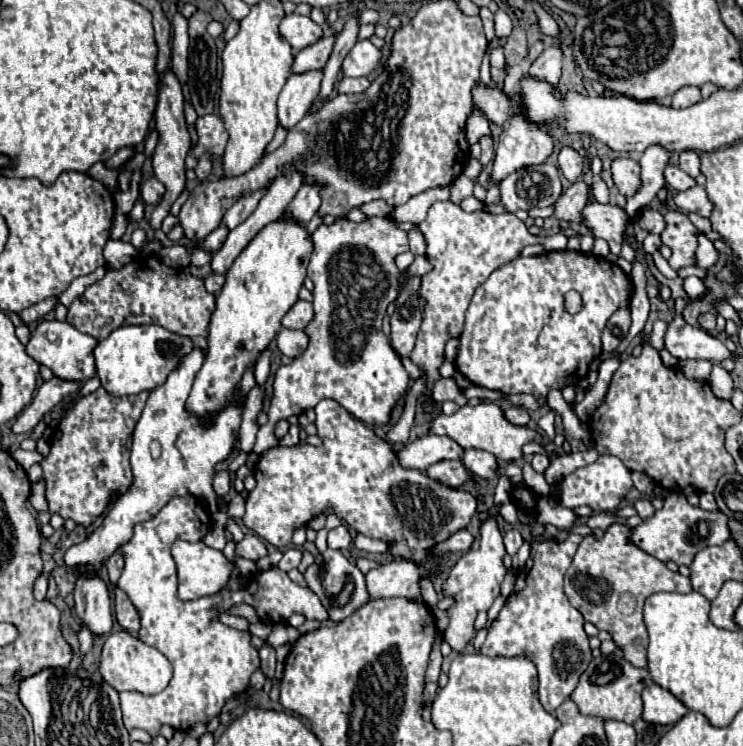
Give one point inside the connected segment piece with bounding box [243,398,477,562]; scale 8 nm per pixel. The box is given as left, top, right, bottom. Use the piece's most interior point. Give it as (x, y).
(355, 473)

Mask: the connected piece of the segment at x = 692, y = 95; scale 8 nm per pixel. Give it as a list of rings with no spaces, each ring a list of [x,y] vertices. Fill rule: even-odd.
[[[685,86],[673,94],[673,108],[689,108],[701,100],[699,88]]]

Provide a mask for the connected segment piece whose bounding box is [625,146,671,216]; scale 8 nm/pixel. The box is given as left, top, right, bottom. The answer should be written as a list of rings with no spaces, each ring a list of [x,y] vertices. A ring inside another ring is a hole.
[[[649,146],[639,164],[641,164],[641,188],[635,192],[635,196],[631,196],[627,200],[627,214],[635,216],[637,210],[641,210],[647,202],[651,202],[657,192],[665,186],[665,178],[663,178],[663,170],[669,164],[669,156],[671,152],[665,150],[663,146]]]

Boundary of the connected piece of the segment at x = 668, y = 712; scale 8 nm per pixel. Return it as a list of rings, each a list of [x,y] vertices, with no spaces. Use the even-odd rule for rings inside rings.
[[[653,684],[641,692],[643,698],[643,720],[649,724],[675,724],[687,714],[687,708],[661,686]]]

